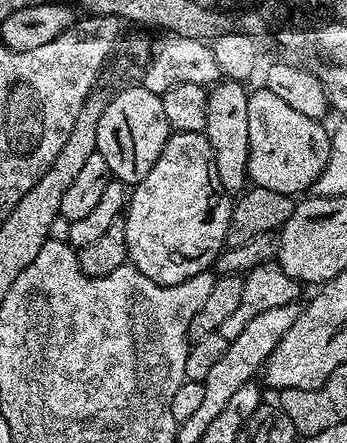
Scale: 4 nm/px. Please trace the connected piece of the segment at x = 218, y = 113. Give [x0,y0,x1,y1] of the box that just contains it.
[205,80,250,195]

